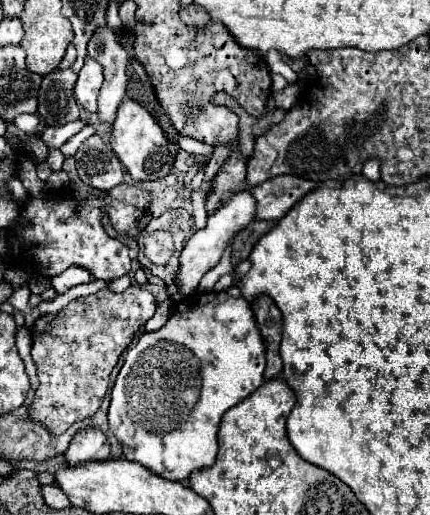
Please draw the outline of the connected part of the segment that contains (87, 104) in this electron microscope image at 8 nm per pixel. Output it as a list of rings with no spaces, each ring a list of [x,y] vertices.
[[[86,57],[76,83],[76,99],[88,111],[98,111],[98,91],[104,83],[104,73],[98,61]]]

